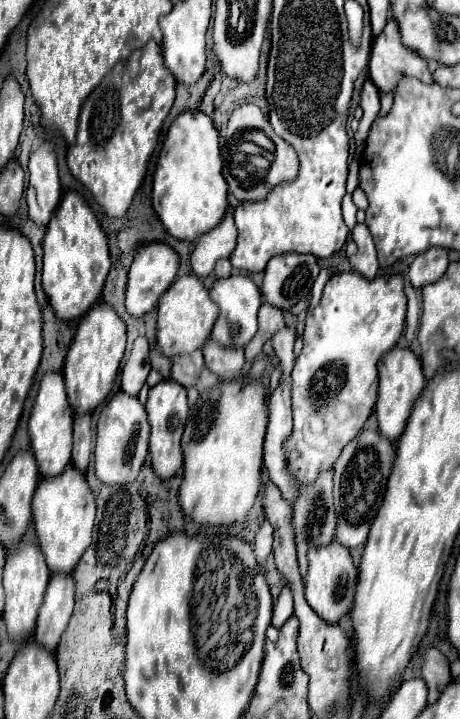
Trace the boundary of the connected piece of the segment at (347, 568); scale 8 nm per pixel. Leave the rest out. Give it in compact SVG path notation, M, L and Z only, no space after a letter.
M336 539L326 547L312 547L308 551L308 573L304 577L304 597L308 605L320 615L320 619L328 623L338 623L344 615L348 615L354 593L356 593L356 577L358 571L352 563L352 557L346 547L336 543Z

